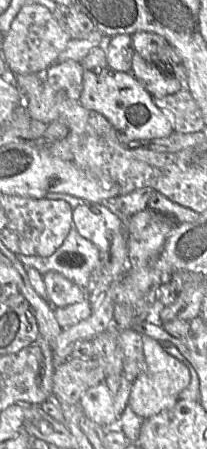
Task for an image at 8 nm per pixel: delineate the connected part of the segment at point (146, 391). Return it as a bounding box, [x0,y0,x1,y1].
[128,336,191,420]

